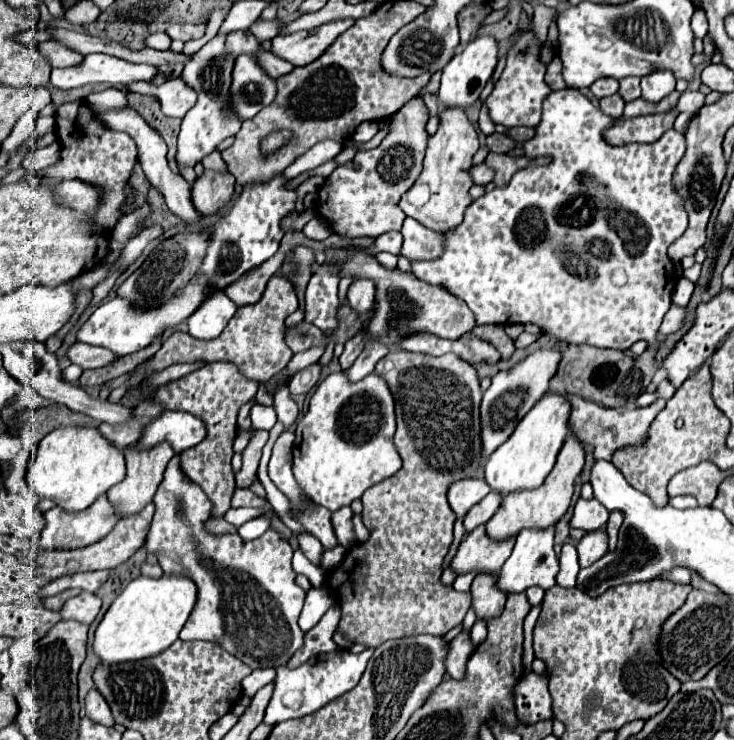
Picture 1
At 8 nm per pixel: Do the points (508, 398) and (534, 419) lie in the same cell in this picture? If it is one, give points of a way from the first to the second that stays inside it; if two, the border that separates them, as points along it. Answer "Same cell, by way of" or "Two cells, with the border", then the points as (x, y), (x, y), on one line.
Two cells, with the border (482, 465), (485, 464), (488, 457), (502, 443), (505, 443), (510, 438), (516, 425), (524, 418), (524, 415), (545, 396)

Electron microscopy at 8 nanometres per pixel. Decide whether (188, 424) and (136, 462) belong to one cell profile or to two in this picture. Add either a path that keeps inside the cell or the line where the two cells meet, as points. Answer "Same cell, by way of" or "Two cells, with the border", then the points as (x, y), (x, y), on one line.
Two cells, with the border (131, 446), (131, 448), (135, 449), (135, 452), (138, 452), (139, 450), (153, 449), (156, 445), (166, 442), (171, 445), (175, 454)

